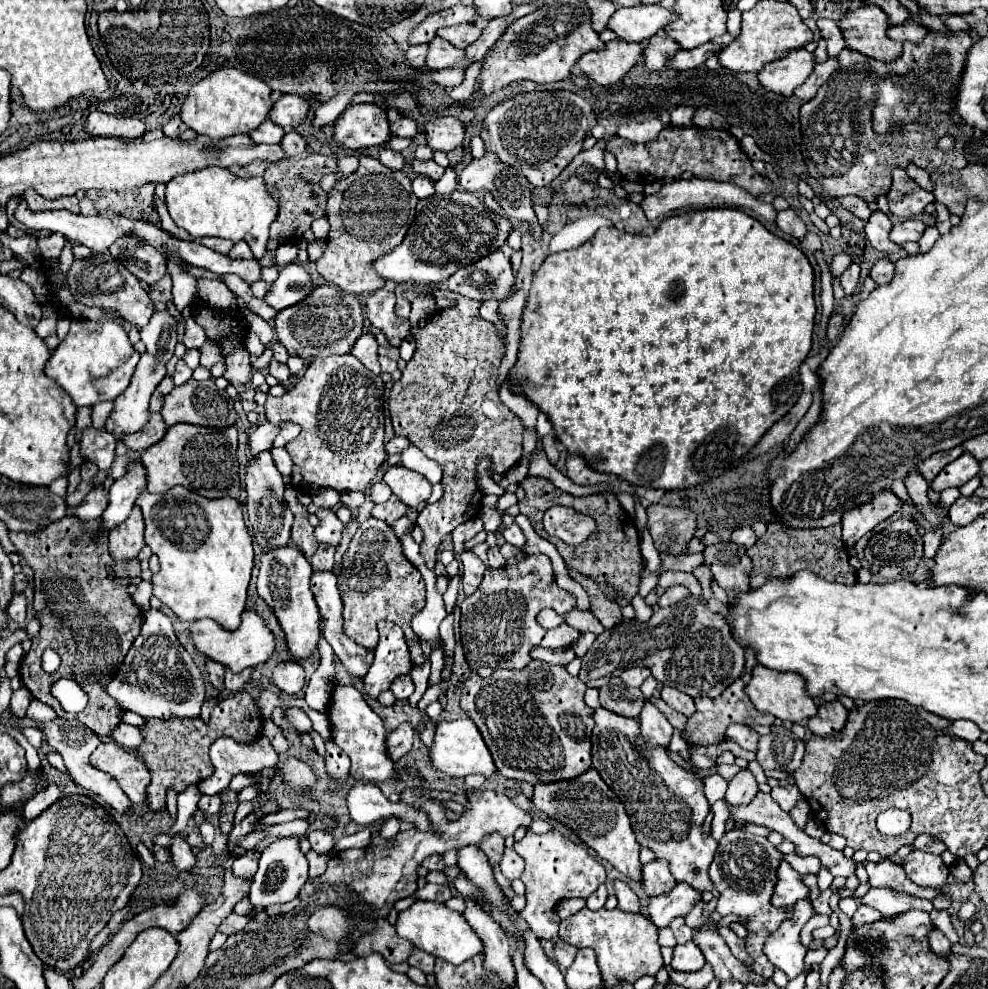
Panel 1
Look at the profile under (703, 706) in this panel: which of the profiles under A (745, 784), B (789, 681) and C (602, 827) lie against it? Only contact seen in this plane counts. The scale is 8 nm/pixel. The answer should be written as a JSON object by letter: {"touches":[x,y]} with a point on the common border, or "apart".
{"A":"apart","B":{"touches":[753,704]},"C":"apart"}

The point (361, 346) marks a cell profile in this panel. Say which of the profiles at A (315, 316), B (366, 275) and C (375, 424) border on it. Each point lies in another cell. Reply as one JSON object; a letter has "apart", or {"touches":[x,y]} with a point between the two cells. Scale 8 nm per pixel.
{"A":{"touches":[354,343]},"B":"apart","C":{"touches":[363,364]}}

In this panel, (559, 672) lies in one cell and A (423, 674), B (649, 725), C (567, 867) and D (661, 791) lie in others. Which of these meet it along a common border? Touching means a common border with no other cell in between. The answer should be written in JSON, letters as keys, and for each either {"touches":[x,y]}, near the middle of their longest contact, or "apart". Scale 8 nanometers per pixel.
{"A":"apart","B":"apart","C":"apart","D":{"touches":[591,736]}}

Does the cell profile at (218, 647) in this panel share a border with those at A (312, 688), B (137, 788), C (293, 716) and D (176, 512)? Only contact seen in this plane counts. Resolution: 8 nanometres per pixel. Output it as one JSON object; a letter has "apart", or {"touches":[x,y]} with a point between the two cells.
{"A":"apart","B":"apart","C":"apart","D":{"touches":[219,624]}}

